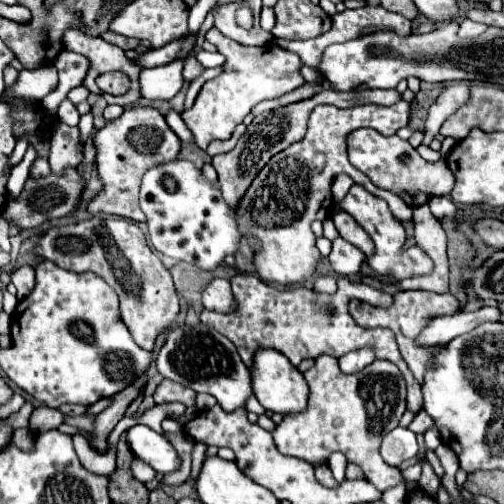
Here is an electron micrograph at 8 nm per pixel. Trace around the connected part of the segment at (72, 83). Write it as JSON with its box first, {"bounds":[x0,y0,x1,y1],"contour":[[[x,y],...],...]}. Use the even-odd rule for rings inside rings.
{"bounds":[43,50,89,116],"contour":[[[61,50],[55,60],[53,60],[53,66],[59,70],[59,86],[47,94],[43,98],[43,108],[47,110],[49,116],[55,116],[57,114],[57,108],[59,108],[59,100],[63,100],[69,90],[77,88],[83,84],[85,76],[87,76],[87,68],[89,68],[89,62],[87,58],[83,58],[81,54],[75,54],[75,52],[69,52],[69,50]]]}

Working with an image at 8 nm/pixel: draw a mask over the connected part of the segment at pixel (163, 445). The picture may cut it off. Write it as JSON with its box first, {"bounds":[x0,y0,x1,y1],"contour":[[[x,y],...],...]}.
{"bounds":[127,426,179,474],"contour":[[[133,426],[127,430],[127,444],[135,458],[147,462],[153,470],[167,474],[179,468],[179,456],[175,448],[171,448],[171,442],[151,430],[149,426]]]}

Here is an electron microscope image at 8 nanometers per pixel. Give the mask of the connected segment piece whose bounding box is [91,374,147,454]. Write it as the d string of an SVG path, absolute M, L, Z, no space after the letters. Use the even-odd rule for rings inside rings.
M147 374L139 376L131 386L127 386L119 394L115 394L113 400L111 400L111 404L101 414L97 414L95 428L91 432L91 446L97 452L105 454L109 450L109 444L107 444L109 434L113 432L113 428L117 426L117 422L125 416L125 410L129 408L129 404L141 394L141 390L145 388L145 384L147 384Z

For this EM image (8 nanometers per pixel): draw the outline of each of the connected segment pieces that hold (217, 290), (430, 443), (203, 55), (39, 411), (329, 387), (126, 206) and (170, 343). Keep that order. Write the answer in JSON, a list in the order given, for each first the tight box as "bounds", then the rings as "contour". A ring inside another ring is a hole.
[{"bounds":[203,278,235,312],"contour":[[[213,278],[203,290],[203,306],[215,312],[229,312],[235,308],[231,284],[225,278]]]},{"bounds":[417,426,441,458],"contour":[[[433,426],[431,430],[427,430],[427,432],[425,432],[425,446],[417,452],[417,458],[425,458],[425,452],[427,452],[427,450],[435,450],[435,448],[439,446],[439,442],[441,442],[439,430]]]},{"bounds":[197,50,223,68],"contour":[[[199,50],[197,60],[201,62],[203,68],[215,68],[223,64],[223,56],[219,52],[207,52],[207,50]]]},{"bounds":[31,406,63,432],"contour":[[[37,406],[31,414],[31,432],[45,432],[51,428],[59,428],[63,424],[63,414],[59,410],[51,410],[47,406]]]},{"bounds":[271,354,407,492],"contour":[[[323,354],[303,378],[309,384],[307,410],[283,416],[275,426],[271,434],[277,450],[285,456],[307,460],[313,466],[327,462],[331,452],[343,452],[349,462],[363,468],[365,478],[381,492],[403,482],[401,470],[389,466],[379,454],[383,436],[399,426],[399,420],[407,410],[405,378],[399,368],[387,360],[375,360],[359,372],[343,374],[337,358]]]},{"bounds":[91,106,181,222],"contour":[[[133,106],[125,108],[125,112],[105,128],[101,128],[95,136],[97,148],[97,170],[103,184],[103,190],[91,200],[91,214],[115,214],[135,222],[145,222],[145,216],[139,208],[139,186],[143,174],[155,164],[163,164],[177,158],[181,142],[177,134],[169,128],[163,114],[151,106]]]},{"bounds":[157,324,251,410],"contour":[[[197,324],[197,326],[175,326],[167,334],[167,342],[157,354],[157,370],[163,378],[179,382],[195,392],[207,392],[217,398],[217,402],[227,410],[237,410],[245,406],[251,392],[251,374],[243,364],[231,340],[219,334],[215,328]]]}]

